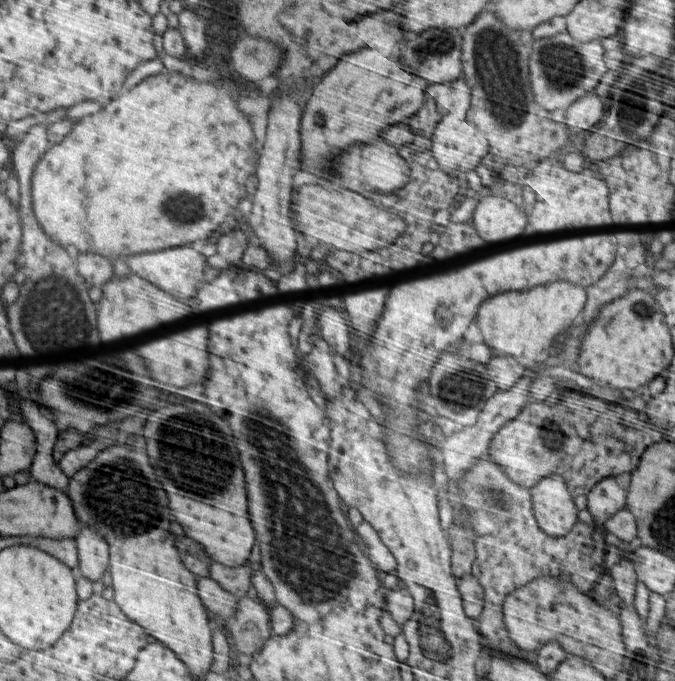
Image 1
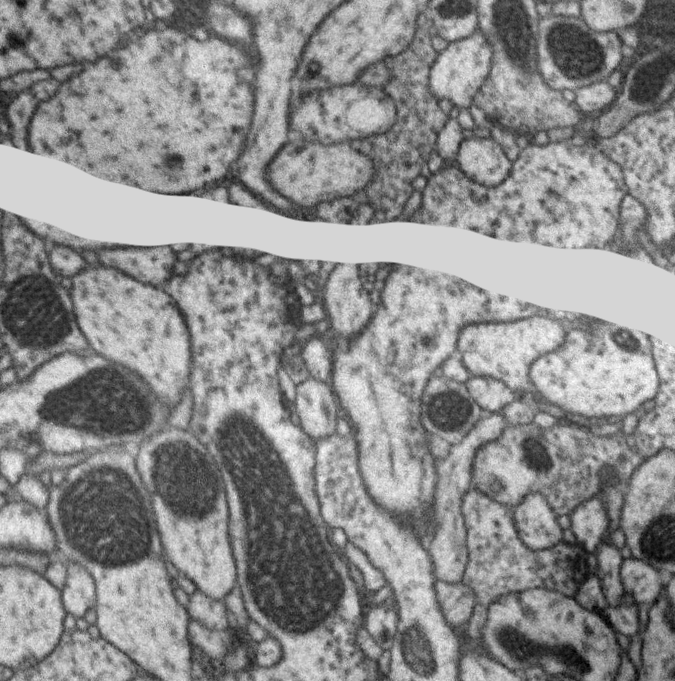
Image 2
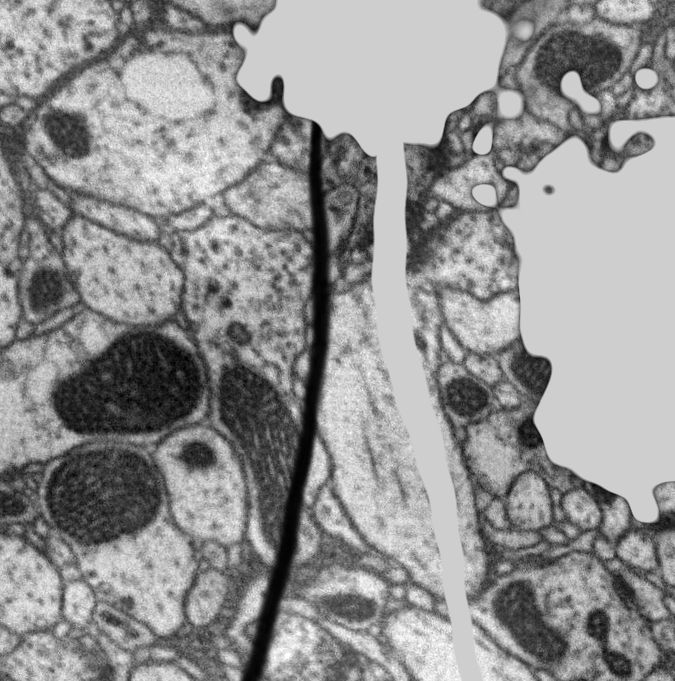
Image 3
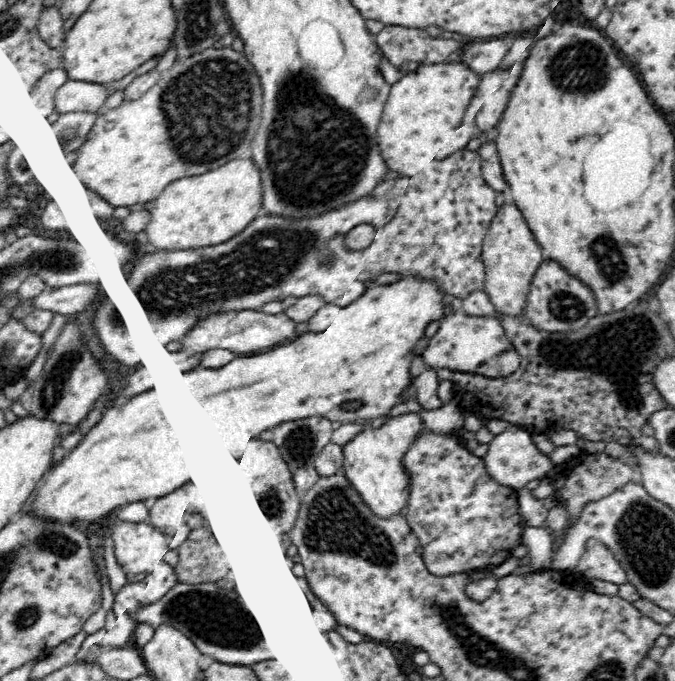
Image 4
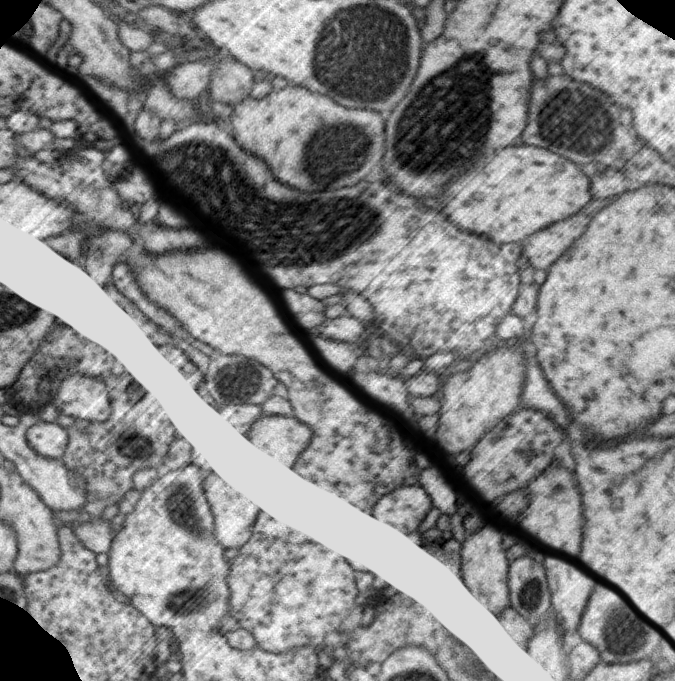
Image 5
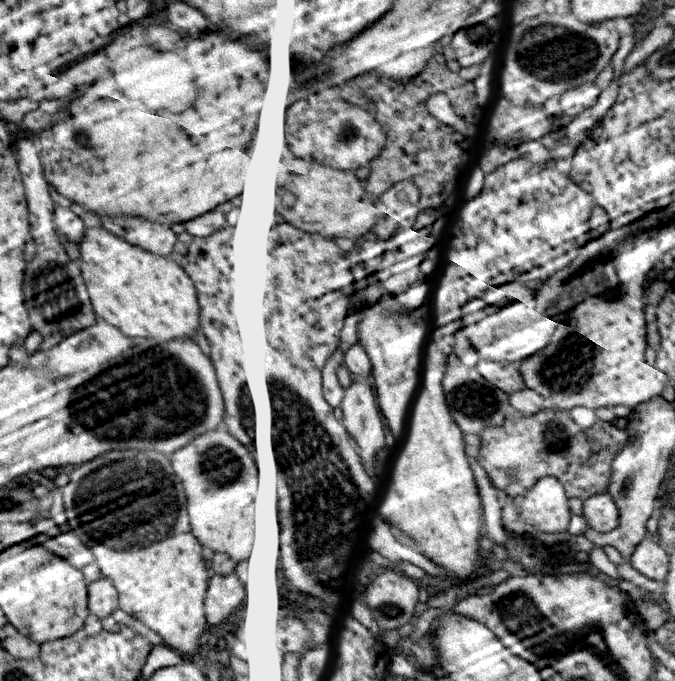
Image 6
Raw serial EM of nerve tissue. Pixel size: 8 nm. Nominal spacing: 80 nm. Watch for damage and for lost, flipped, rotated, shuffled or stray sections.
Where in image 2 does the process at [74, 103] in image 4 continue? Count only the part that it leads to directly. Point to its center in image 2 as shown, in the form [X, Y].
[79, 596]

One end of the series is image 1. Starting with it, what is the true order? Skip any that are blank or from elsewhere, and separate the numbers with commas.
1, 2, 5, 6, 3, 4

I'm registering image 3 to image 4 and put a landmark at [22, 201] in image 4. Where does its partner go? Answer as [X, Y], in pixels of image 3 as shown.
[178, 641]

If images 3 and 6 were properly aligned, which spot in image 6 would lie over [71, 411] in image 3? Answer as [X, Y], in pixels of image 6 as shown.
[93, 417]

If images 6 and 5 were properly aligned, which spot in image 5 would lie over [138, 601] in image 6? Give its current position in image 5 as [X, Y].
[281, 3]

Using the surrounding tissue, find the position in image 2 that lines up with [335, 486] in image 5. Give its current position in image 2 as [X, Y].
[498, 228]

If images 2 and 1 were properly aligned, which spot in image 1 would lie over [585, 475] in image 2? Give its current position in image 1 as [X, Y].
[598, 454]

